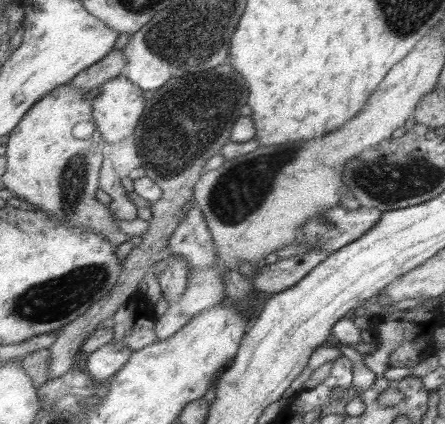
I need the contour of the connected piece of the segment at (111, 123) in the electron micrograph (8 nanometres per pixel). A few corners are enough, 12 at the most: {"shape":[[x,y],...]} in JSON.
{"shape":[[122,72],[91,100],[100,138],[131,136],[146,102]]}

